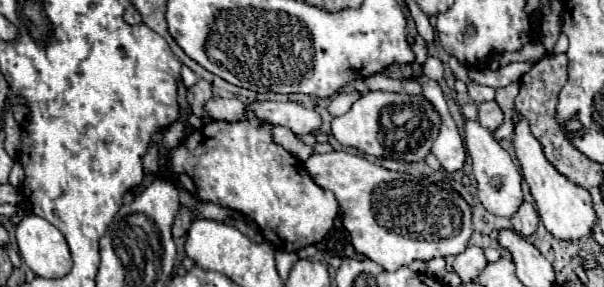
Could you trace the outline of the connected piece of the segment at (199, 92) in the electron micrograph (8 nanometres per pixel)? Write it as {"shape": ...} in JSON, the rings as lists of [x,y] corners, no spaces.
{"shape":[[[198,80],[194,86],[190,86],[188,88],[188,102],[190,102],[190,106],[192,106],[192,114],[196,114],[196,116],[200,116],[202,118],[202,122],[208,122],[206,118],[204,118],[204,112],[202,112],[202,102],[206,102],[206,100],[210,100],[212,98],[212,86],[206,82],[206,80]]]}

